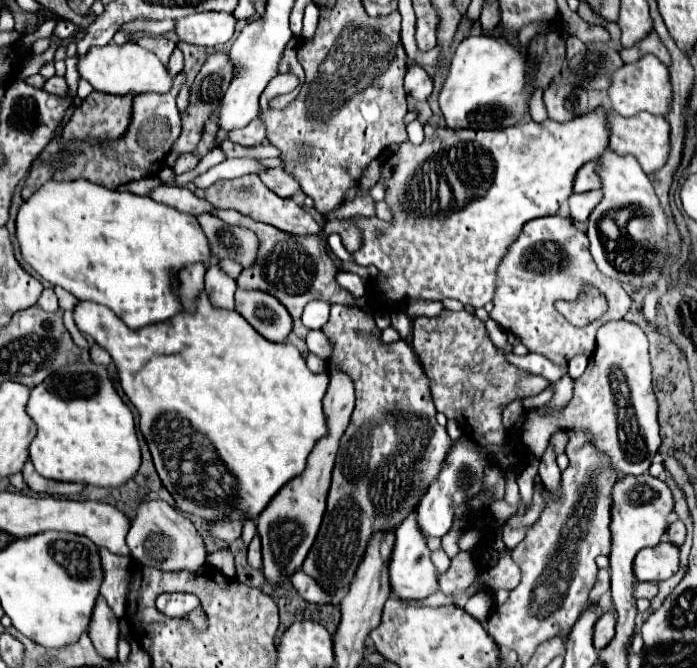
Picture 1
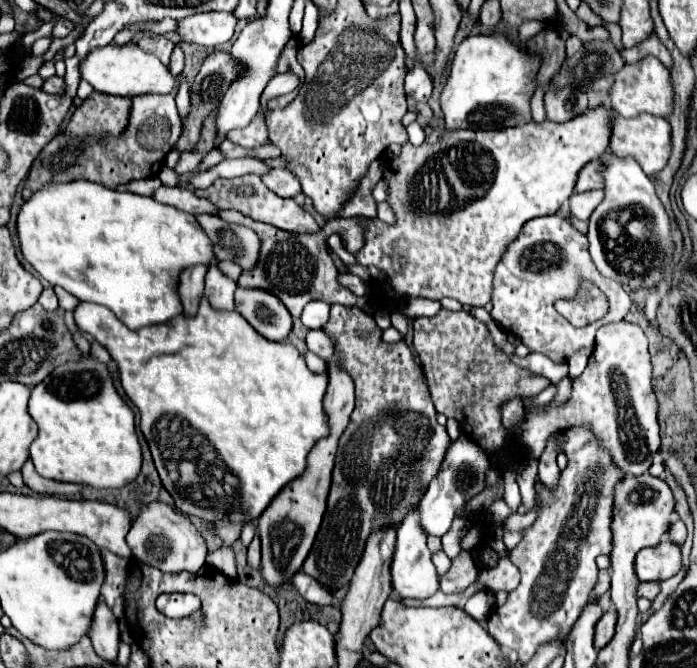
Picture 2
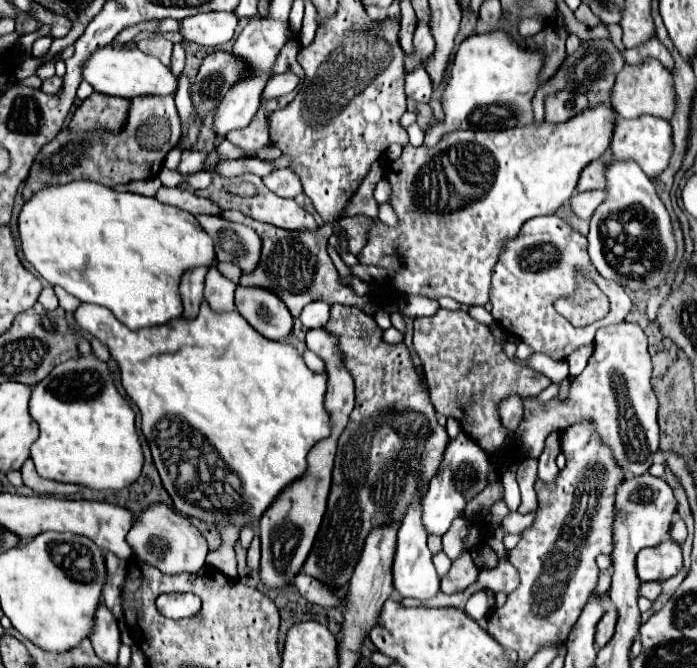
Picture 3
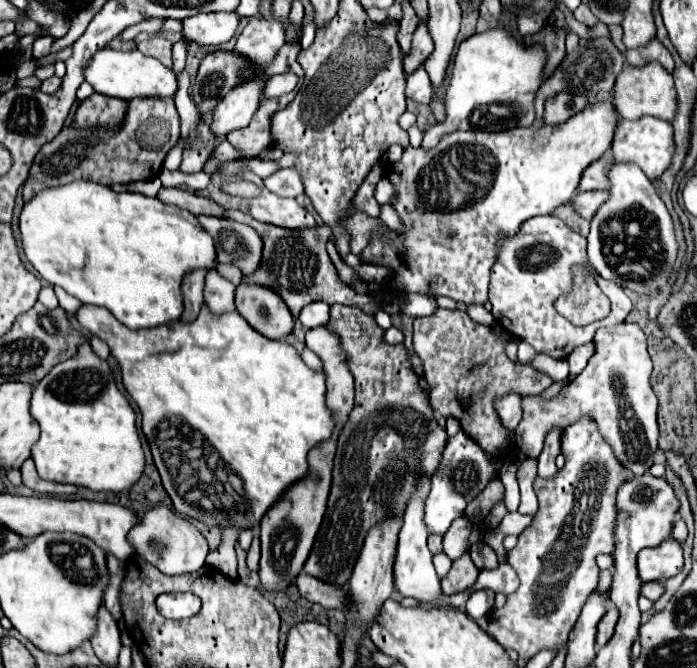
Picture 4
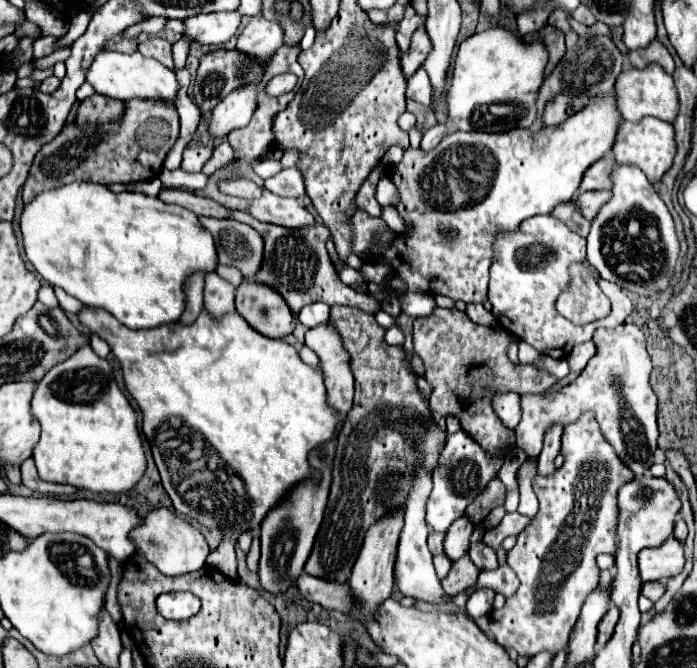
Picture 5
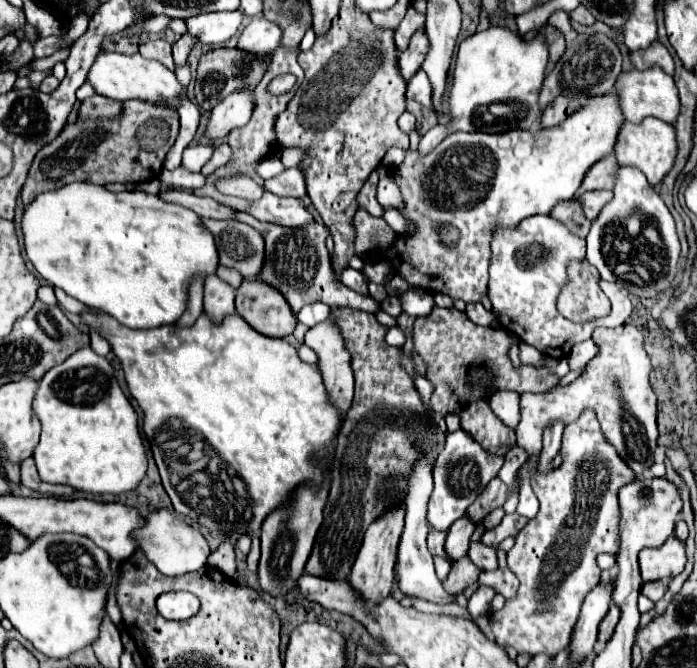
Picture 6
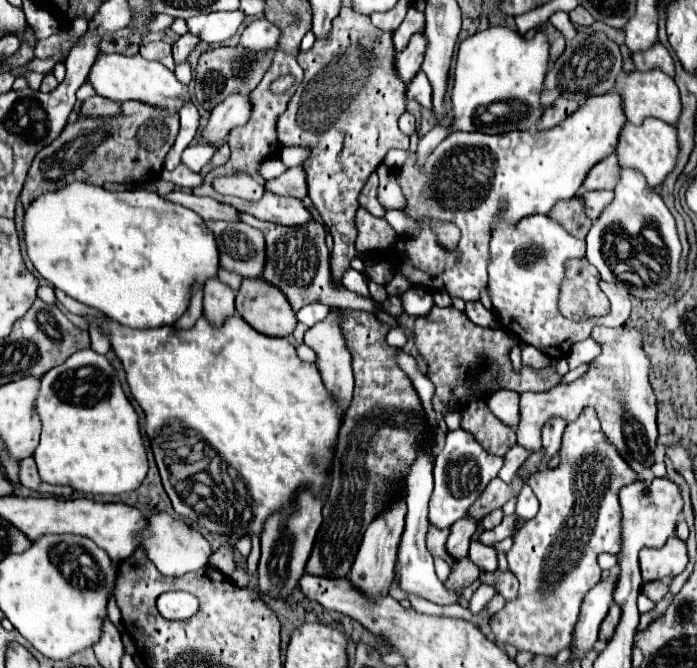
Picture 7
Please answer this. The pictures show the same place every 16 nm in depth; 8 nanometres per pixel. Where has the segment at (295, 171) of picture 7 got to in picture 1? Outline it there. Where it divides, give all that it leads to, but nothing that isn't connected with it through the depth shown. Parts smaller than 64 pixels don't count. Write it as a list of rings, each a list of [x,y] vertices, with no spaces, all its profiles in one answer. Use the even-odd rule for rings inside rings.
[[[270,168],[266,172],[260,174],[260,180],[278,196],[282,198],[292,198],[298,190],[300,190],[300,184],[296,182],[296,178],[286,172],[284,168]]]

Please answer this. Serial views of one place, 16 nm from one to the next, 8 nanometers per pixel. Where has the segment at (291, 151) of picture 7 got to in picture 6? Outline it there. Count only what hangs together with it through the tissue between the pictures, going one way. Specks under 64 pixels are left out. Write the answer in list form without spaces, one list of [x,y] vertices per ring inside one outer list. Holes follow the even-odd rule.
[[[284,148],[282,150],[282,156],[280,156],[280,160],[282,160],[282,164],[286,168],[298,166],[302,158],[304,158],[304,150],[300,150],[300,148]]]

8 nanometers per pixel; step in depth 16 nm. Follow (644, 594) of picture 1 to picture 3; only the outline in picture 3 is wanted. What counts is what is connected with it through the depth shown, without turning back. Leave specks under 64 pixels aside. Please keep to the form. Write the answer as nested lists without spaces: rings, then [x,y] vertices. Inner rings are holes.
[[[642,582],[640,586],[640,596],[646,596],[648,600],[656,600],[662,594],[662,584],[660,582]]]

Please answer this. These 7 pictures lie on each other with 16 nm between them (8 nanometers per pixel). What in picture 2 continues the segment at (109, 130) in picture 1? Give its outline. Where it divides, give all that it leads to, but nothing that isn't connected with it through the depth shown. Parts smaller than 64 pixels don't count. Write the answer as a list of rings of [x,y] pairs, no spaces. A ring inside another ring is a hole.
[[[92,92],[74,112],[68,132],[76,134],[120,134],[124,132],[124,126],[128,124],[130,114],[130,98],[114,98],[104,96],[98,92]]]

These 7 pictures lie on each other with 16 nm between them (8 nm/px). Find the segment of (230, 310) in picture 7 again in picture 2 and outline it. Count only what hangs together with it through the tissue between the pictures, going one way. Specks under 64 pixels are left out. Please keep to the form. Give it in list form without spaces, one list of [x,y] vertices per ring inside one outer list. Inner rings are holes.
[[[212,264],[206,274],[204,290],[204,296],[208,298],[210,306],[214,310],[234,310],[234,290],[236,284],[228,276],[224,276],[216,264]]]

